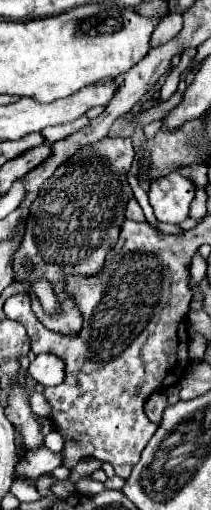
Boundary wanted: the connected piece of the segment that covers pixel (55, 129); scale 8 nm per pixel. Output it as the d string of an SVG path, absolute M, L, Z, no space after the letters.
M92 108L88 110L82 118L74 120L74 122L68 122L68 124L60 124L60 126L48 126L42 130L42 136L46 138L46 142L58 142L58 140L64 140L68 134L74 134L76 130L82 130L84 126L88 126L88 122L96 116L102 114L102 108Z

